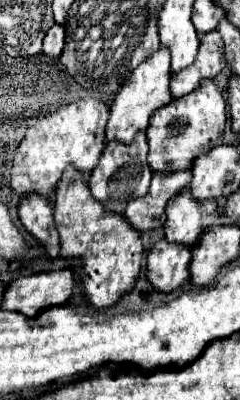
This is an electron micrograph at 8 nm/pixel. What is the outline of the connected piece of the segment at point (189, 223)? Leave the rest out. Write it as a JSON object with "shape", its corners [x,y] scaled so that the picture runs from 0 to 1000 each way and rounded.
{"shape":[[[767,468],[742,488],[725,488],[725,498],[708,498],[692,538],[692,598],[708,598],[708,608],[758,608],[783,618],[817,613],[858,568],[917,558],[908,508],[892,498],[833,508],[817,493],[800,493],[792,468]]]}

